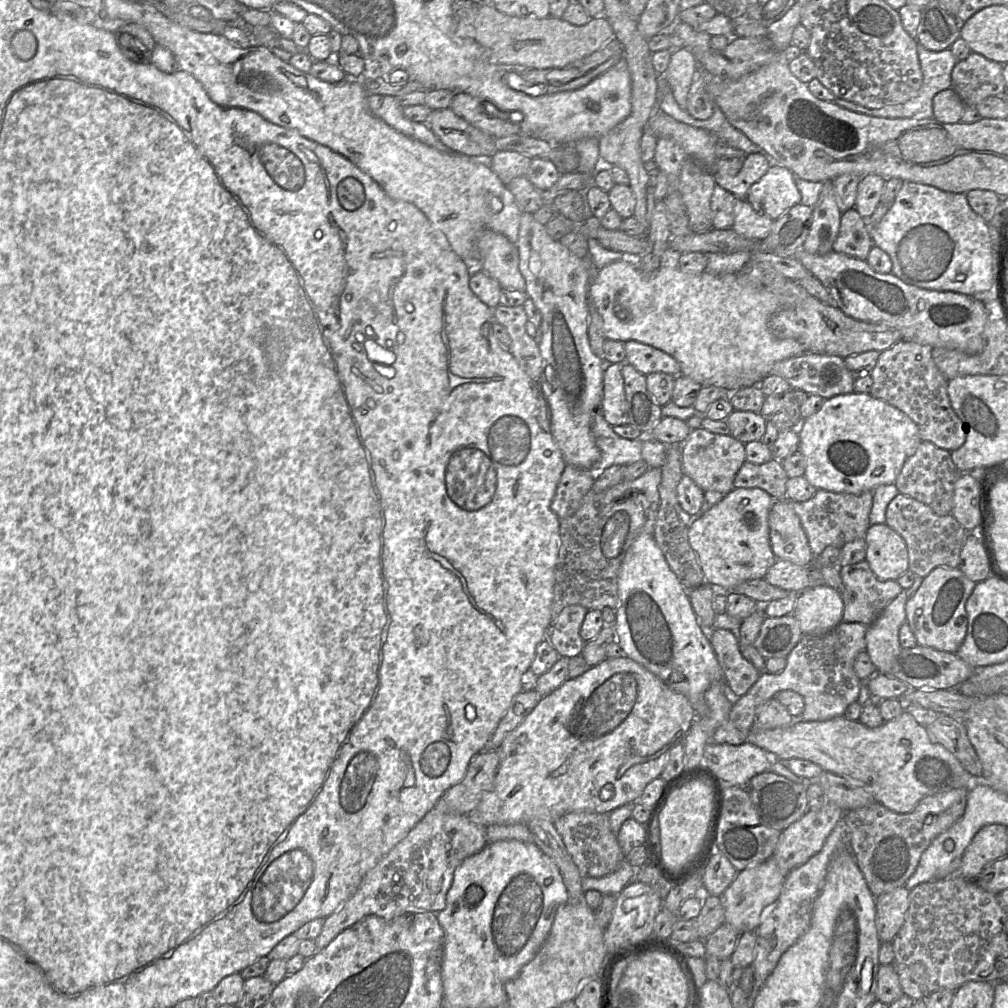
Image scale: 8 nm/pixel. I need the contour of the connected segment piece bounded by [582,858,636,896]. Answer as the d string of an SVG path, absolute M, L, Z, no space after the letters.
M624 858L615 871L603 877L583 877L582 889L584 892L597 890L602 895L617 896L626 885L634 880L635 870Z

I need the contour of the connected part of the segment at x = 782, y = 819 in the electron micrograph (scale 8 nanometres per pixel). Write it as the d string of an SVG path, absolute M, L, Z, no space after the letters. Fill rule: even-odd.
M766 771L754 776L746 787L761 821L783 831L808 809L807 783L800 784Z

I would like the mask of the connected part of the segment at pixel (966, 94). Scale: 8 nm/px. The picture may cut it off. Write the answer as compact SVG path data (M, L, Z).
M972 52L955 64L951 73L951 88L966 106L975 107L991 96L1004 96L1007 91L1003 64Z

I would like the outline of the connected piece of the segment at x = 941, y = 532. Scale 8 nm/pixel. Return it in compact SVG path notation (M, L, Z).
M898 493L887 506L886 522L906 542L909 569L924 578L938 566L958 568L960 552L967 530L952 515L937 515L931 507L912 497Z

